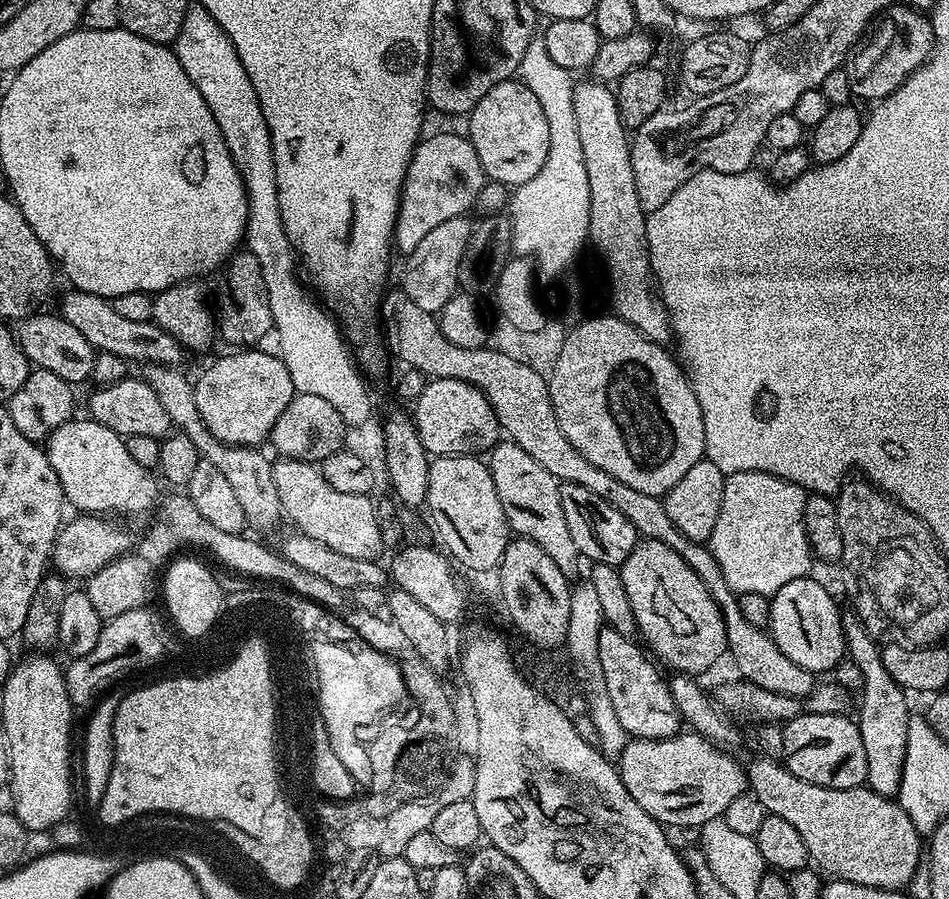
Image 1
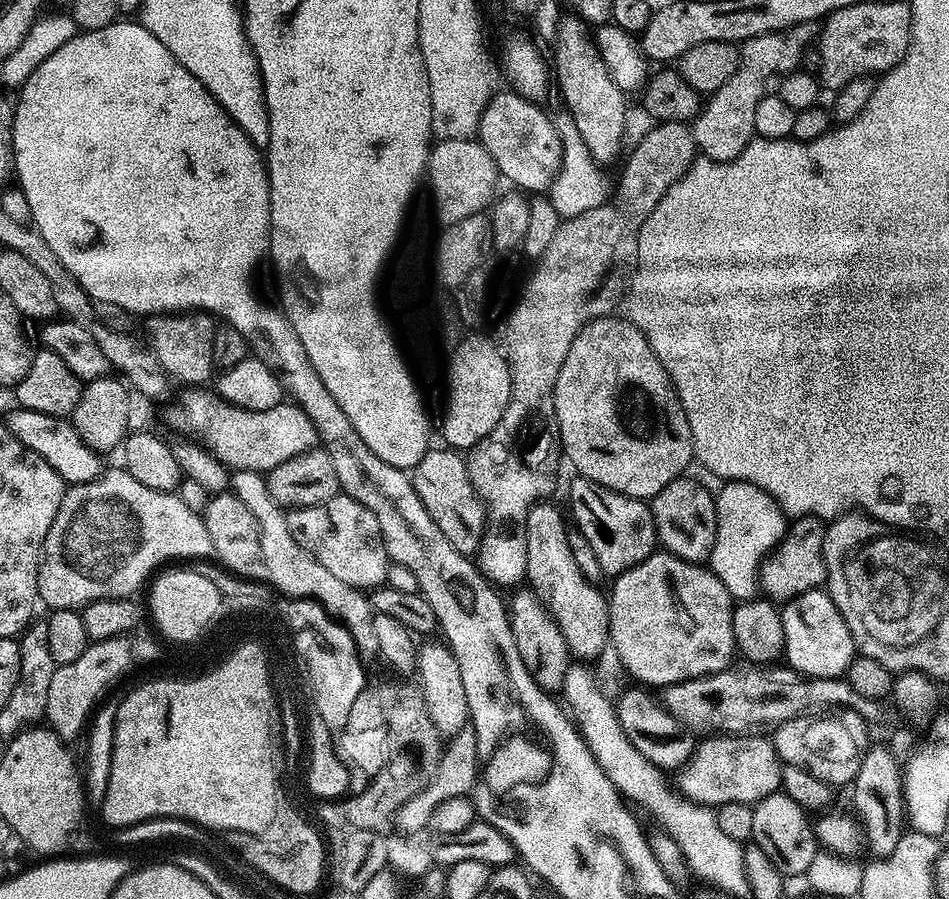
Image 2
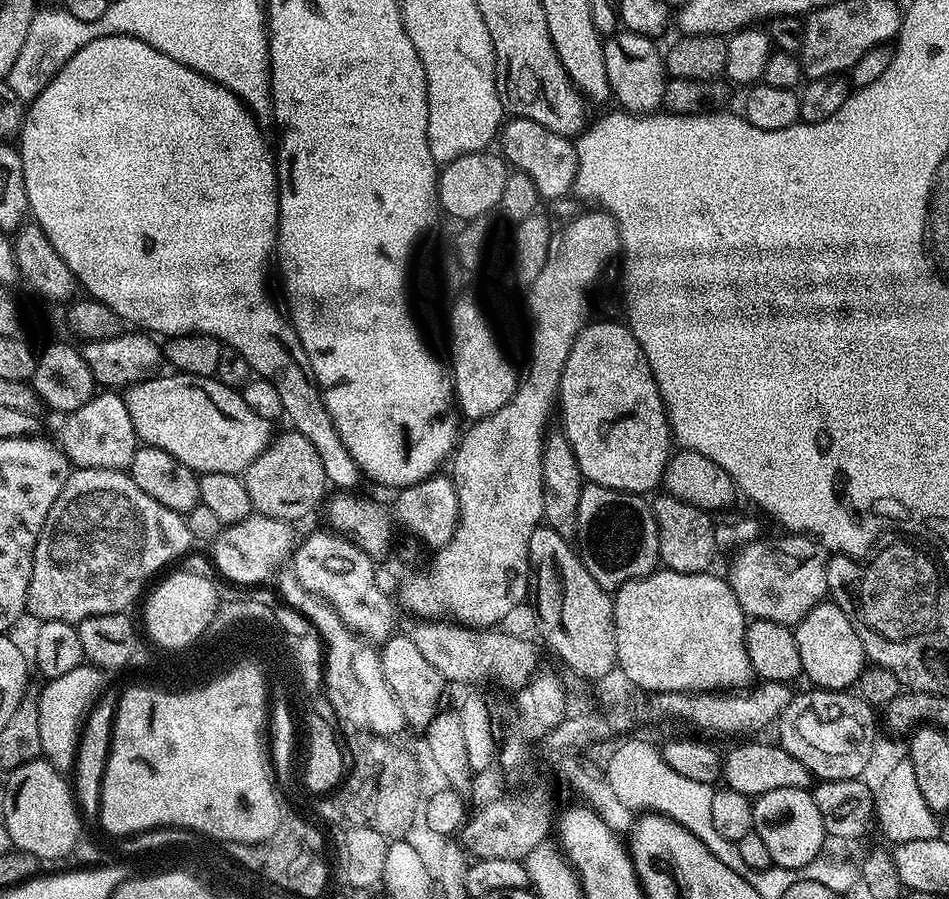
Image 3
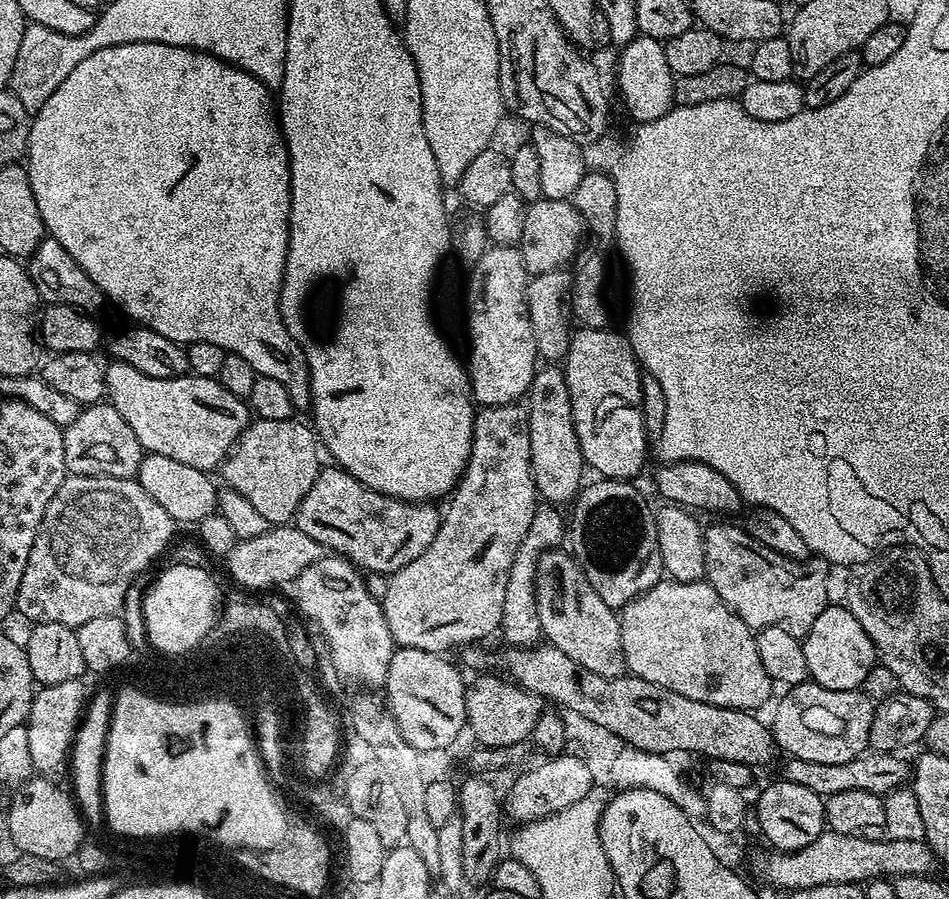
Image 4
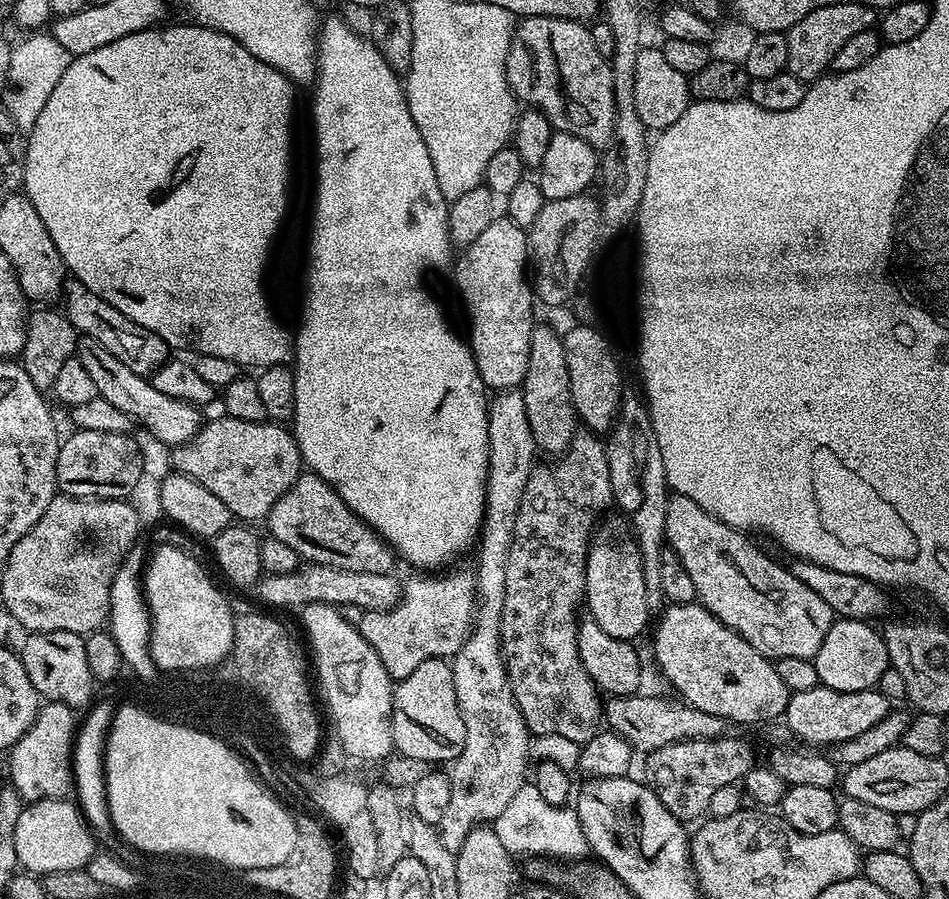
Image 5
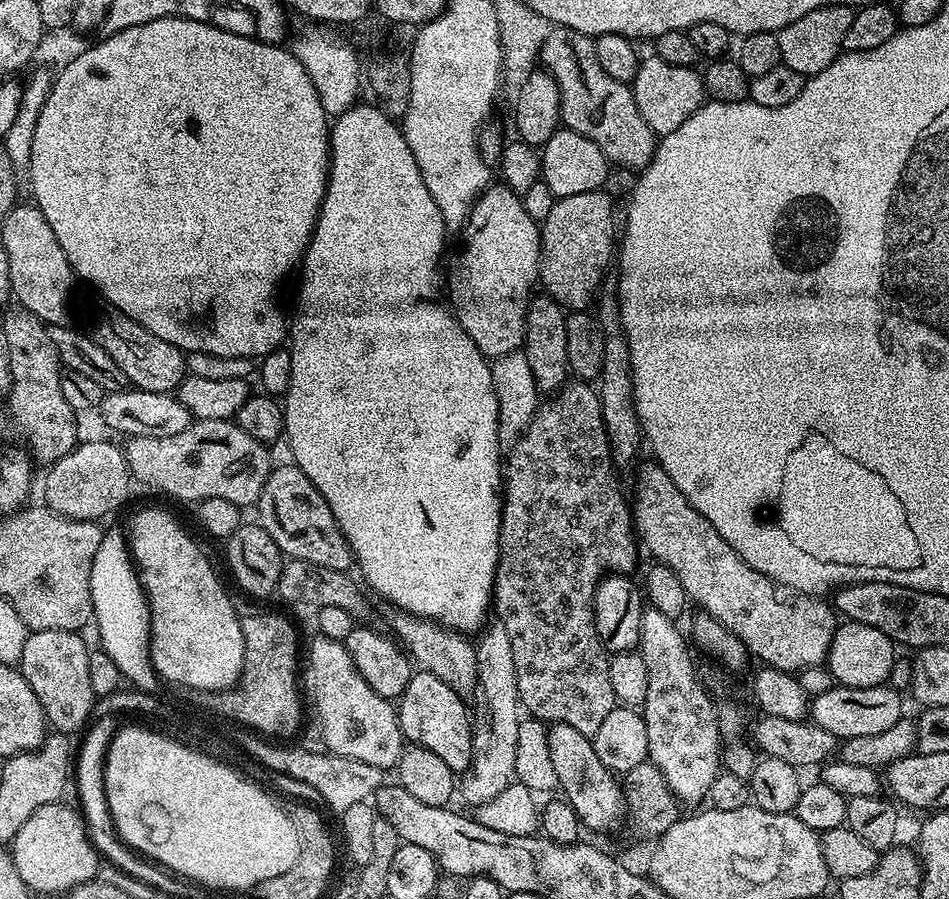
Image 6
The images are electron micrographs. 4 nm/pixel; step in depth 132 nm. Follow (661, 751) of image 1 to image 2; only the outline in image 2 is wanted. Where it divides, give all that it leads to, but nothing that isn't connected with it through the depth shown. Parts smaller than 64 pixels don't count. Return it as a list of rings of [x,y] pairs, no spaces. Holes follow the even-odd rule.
[[[709,735],[693,747],[692,757],[675,773],[674,784],[680,796],[695,804],[742,802],[754,806],[762,798],[781,791],[781,763],[775,743],[767,735]]]

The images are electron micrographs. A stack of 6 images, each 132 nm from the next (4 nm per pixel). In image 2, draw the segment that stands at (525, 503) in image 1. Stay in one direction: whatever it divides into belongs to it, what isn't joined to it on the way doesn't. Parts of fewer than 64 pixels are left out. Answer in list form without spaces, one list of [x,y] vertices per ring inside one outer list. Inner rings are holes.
[[[537,502],[528,511],[526,580],[548,605],[548,612],[562,630],[562,638],[566,638],[569,653],[584,660],[590,659],[590,656],[596,658],[610,643],[608,602],[605,593],[600,593],[601,589],[591,584],[582,574],[582,570],[578,570],[578,562],[574,562],[574,554],[568,541],[570,528],[566,523],[565,513],[560,513],[554,505],[548,503],[552,502]]]

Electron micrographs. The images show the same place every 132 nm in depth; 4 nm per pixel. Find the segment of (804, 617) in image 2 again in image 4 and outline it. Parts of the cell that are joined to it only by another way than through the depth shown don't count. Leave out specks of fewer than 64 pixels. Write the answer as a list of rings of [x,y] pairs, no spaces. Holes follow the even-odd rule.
[[[829,603],[827,608],[818,614],[814,626],[802,638],[806,656],[808,675],[815,683],[830,690],[857,691],[863,685],[870,670],[878,664],[876,648],[870,642],[866,630],[862,630],[862,622],[850,614],[847,606]]]

